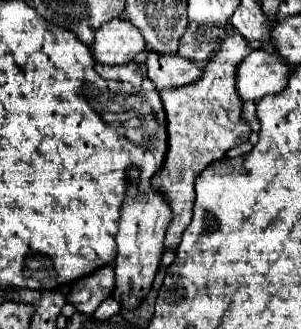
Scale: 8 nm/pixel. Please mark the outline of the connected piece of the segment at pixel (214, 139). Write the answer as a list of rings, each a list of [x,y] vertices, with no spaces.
[[[228,21],[224,25],[224,37],[220,49],[206,63],[204,73],[190,85],[172,87],[160,91],[160,101],[166,111],[166,129],[168,129],[168,151],[162,169],[152,177],[152,185],[168,195],[174,219],[166,233],[166,249],[180,243],[180,235],[190,223],[192,205],[194,205],[194,181],[204,167],[222,159],[228,149],[248,141],[252,129],[242,117],[242,99],[236,93],[236,67],[250,55],[246,39],[234,31],[234,25]]]

